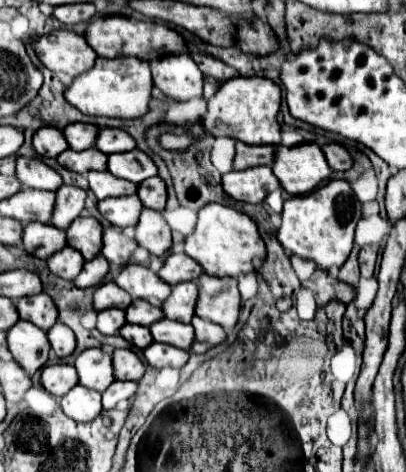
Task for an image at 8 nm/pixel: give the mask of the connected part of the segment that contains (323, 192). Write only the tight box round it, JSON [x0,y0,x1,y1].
[278,179,362,269]

